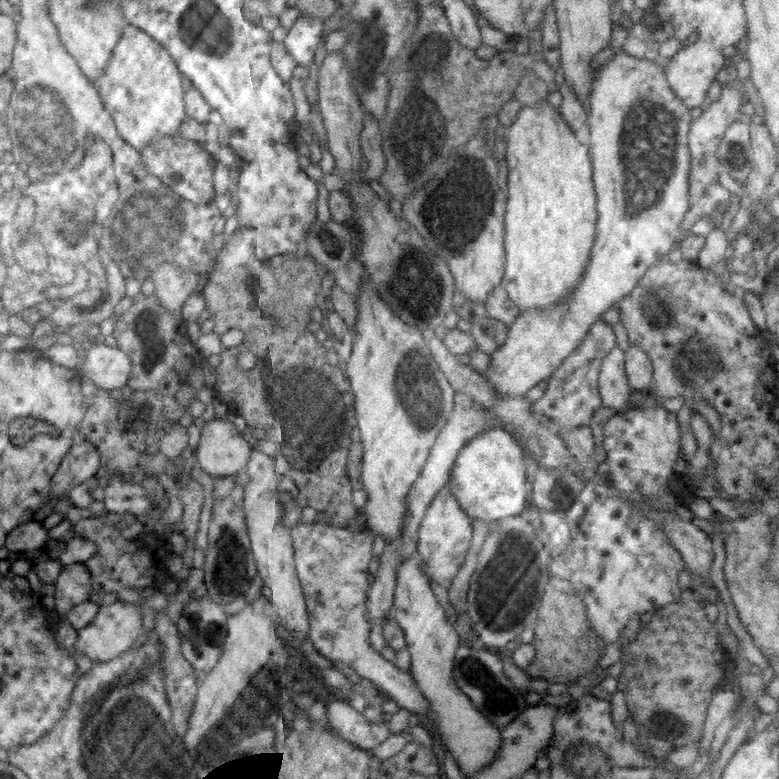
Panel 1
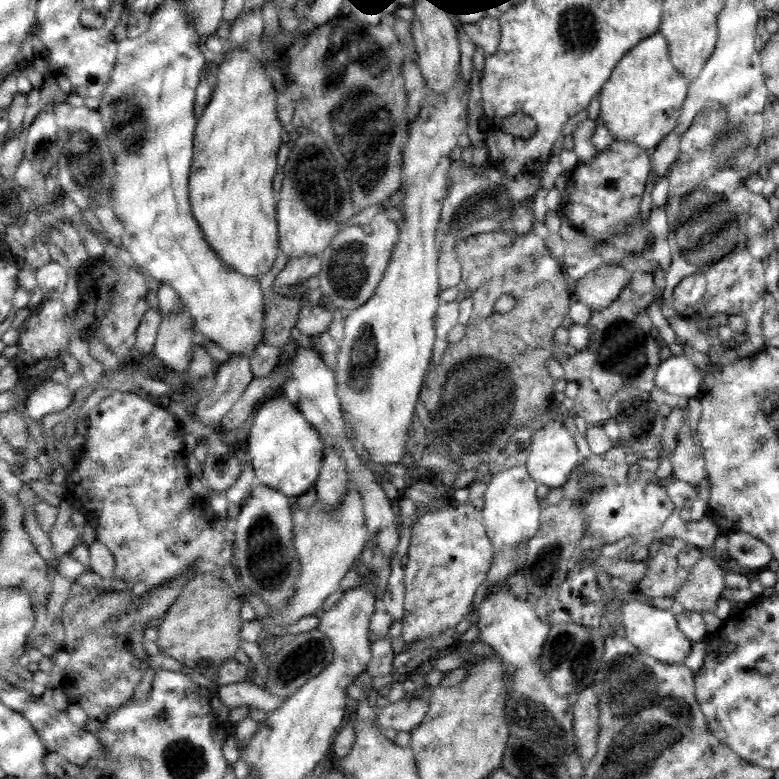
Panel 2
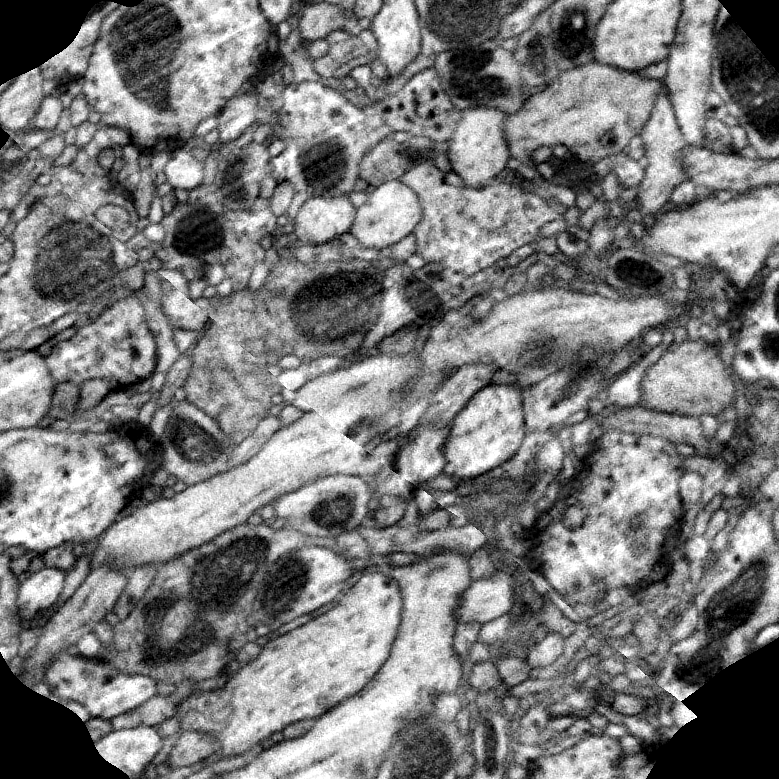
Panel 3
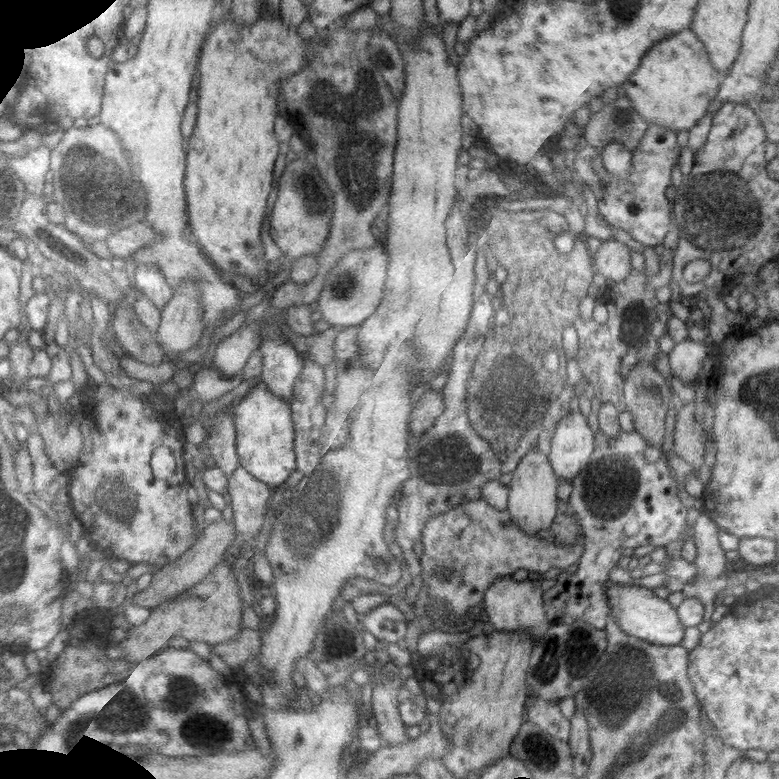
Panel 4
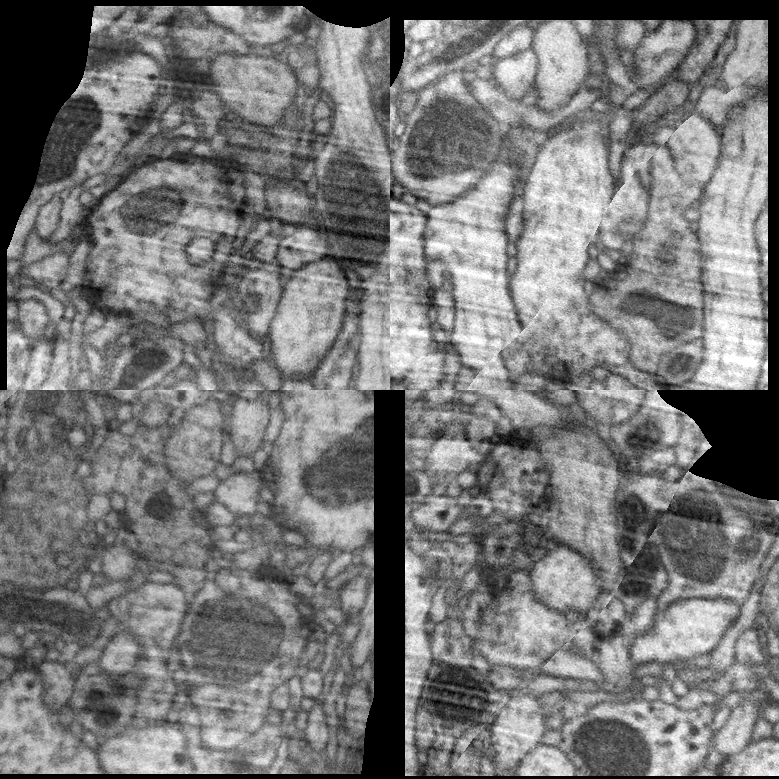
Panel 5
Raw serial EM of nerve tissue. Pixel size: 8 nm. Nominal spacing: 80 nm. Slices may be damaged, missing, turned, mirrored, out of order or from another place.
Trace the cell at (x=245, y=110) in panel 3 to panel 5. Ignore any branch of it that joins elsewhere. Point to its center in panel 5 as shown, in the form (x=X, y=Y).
(x=248, y=419)

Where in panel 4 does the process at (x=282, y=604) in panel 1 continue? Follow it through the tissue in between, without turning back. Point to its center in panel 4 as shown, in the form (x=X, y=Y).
(x=532, y=503)

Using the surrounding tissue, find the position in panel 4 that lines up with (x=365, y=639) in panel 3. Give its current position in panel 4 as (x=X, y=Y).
(x=218, y=226)

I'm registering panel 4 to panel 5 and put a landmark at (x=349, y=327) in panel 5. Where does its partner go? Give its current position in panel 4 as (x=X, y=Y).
(x=307, y=428)

